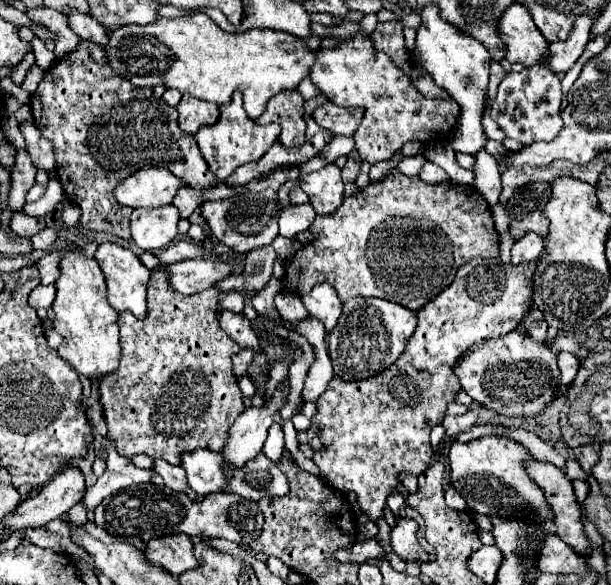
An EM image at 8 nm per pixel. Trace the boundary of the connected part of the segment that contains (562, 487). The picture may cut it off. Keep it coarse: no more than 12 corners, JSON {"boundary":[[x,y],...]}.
{"boundary":[[528,460],[528,474],[554,508],[558,536],[590,556],[568,476]]}

